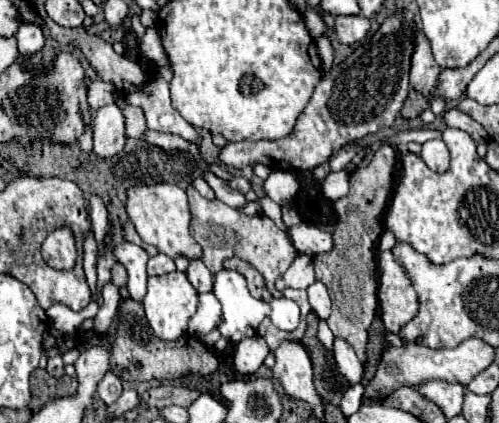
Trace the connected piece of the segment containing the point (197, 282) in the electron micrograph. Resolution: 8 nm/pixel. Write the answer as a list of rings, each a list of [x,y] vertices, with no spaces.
[[[201,260],[189,262],[187,276],[197,292],[211,292],[213,290],[213,274],[207,270],[207,266]]]

